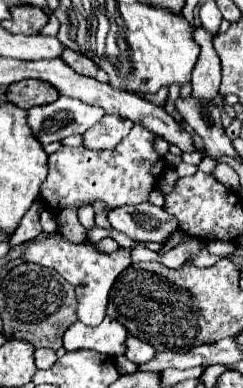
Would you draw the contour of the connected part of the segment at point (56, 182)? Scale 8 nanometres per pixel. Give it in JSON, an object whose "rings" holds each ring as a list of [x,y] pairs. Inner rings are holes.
{"rings":[[[134,126],[116,150],[94,152],[82,146],[60,146],[54,154],[48,156],[48,176],[40,188],[40,196],[50,196],[50,200],[46,202],[54,212],[62,210],[64,206],[80,208],[84,202],[94,200],[102,200],[110,208],[140,204],[148,200],[148,194],[154,190],[156,178],[162,170],[164,158],[154,150],[154,136],[150,136],[150,132],[146,132],[144,128]]]}

